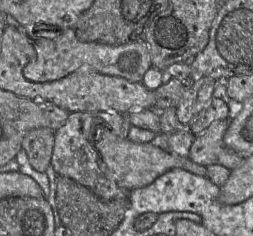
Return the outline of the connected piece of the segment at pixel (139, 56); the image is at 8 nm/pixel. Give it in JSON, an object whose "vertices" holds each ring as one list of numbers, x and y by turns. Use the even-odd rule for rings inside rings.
{"vertices":[[67,28,55,39,30,39,35,57,23,68,24,77,33,82,61,80,78,69,93,69,99,73,138,83,152,67,147,44,141,38,120,45,80,41,74,28]]}

